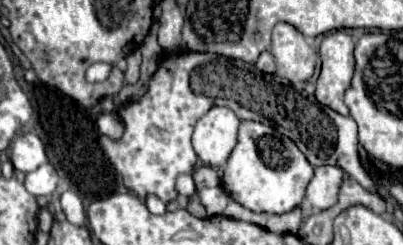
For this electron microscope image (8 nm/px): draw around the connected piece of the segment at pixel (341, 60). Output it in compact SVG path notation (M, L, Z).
M336 30L324 36L320 46L322 72L316 80L316 100L322 106L348 116L344 104L344 92L350 88L354 76L354 42L344 30Z

